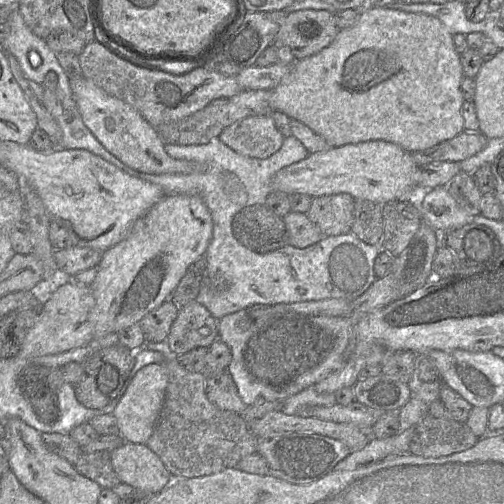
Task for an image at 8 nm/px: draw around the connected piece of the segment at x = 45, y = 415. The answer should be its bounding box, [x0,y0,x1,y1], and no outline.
[18,362,83,423]

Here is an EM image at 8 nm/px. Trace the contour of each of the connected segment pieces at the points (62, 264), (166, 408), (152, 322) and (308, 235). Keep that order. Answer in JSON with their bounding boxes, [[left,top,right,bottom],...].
[[54,246,104,277],[146,356,259,479],[138,300,179,344],[282,211,323,248]]

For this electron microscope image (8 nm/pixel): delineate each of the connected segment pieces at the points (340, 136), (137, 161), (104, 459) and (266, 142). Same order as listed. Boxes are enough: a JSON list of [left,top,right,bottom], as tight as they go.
[[269,7,465,153],[70,77,202,174],[74,450,121,489],[219,115,284,159]]

